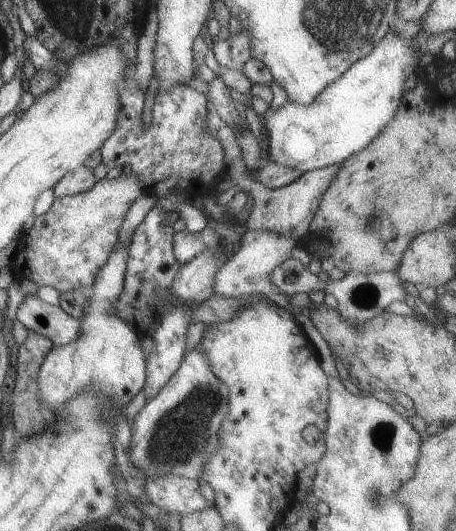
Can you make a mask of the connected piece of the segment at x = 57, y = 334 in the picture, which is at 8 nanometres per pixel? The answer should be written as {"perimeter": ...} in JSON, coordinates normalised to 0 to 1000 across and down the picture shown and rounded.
{"perimeter":[[[61,554],[39,578],[35,601],[59,621],[105,635],[121,652],[136,652],[175,629],[175,605],[156,597],[134,576],[90,565],[81,554]]]}

